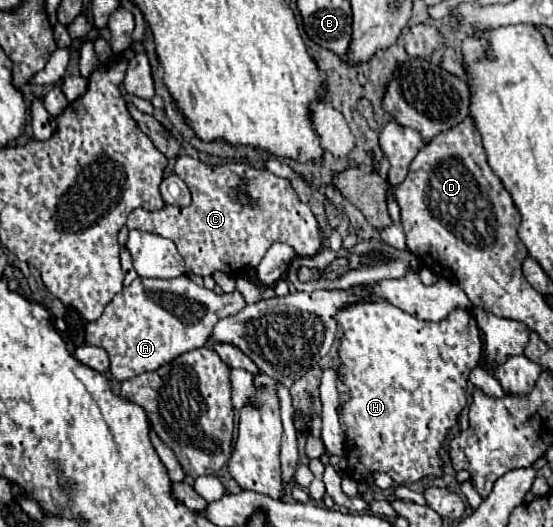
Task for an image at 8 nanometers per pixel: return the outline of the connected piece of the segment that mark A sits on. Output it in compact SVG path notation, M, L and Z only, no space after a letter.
M187 275L177 279L137 277L107 303L97 321L87 323L85 341L107 349L113 377L117 381L125 381L135 375L155 371L175 357L207 345L213 325L221 317L229 317L243 307L245 301L237 291L231 295L217 295L193 283Z

